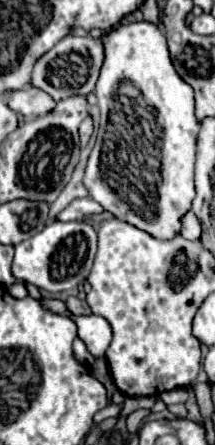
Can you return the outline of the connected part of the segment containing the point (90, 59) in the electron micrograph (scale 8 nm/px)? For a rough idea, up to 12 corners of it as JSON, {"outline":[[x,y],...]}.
{"outline":[[63,37],[33,67],[55,101],[93,91],[103,43]]}

